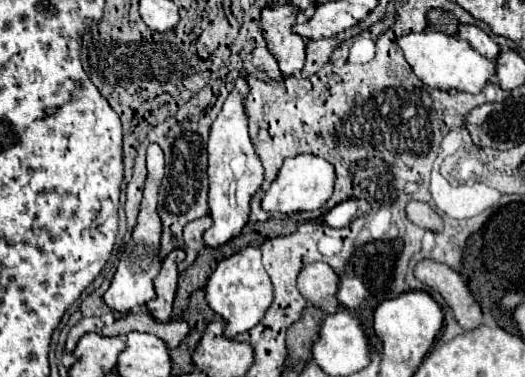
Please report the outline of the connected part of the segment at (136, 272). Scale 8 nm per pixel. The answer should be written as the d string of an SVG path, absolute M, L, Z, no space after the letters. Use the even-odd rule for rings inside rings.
M150 143L146 149L146 167L148 167L148 175L144 181L144 197L140 203L140 213L138 213L138 221L136 227L132 229L132 237L126 243L120 263L116 267L116 273L112 277L112 283L108 287L108 291L104 293L104 301L112 311L118 313L126 313L130 311L134 305L142 305L148 303L150 299L156 297L154 293L154 285L152 279L158 275L160 271L160 217L156 215L156 203L158 203L158 189L164 177L164 155L162 149L156 143Z

